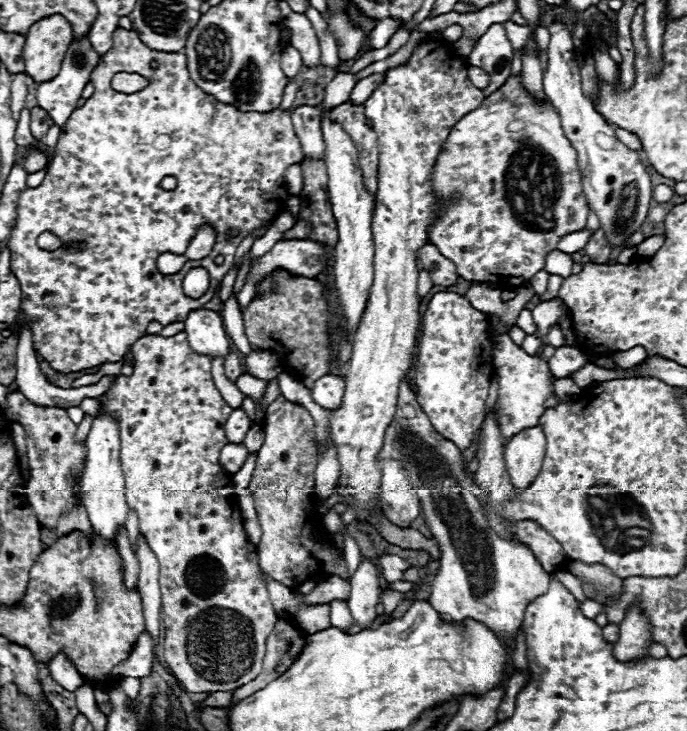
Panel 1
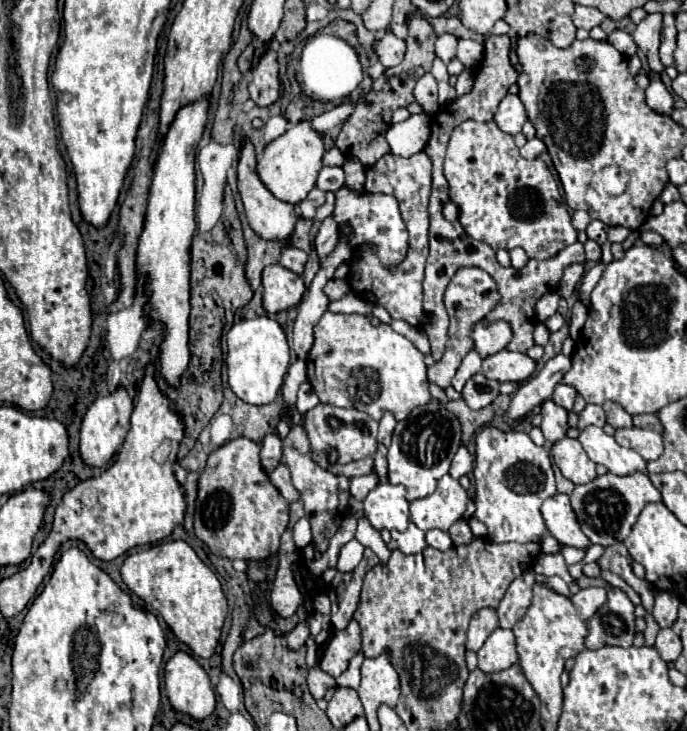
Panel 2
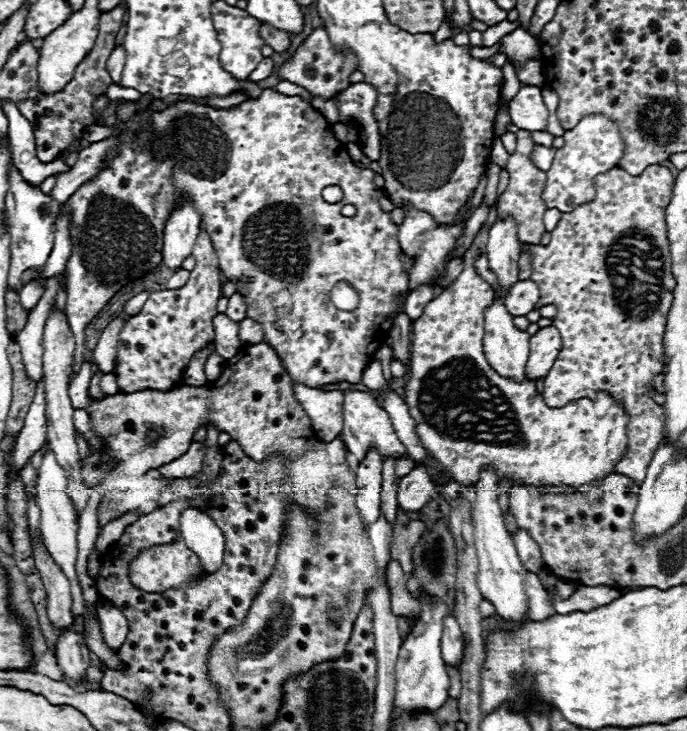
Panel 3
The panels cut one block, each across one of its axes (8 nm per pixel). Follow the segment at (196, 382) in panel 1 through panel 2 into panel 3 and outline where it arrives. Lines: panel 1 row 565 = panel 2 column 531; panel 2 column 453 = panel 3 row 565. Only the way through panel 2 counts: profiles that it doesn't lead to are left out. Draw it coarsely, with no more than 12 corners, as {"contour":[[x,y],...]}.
{"contour":[[182,536],[130,566],[132,584],[164,592],[202,574]]}

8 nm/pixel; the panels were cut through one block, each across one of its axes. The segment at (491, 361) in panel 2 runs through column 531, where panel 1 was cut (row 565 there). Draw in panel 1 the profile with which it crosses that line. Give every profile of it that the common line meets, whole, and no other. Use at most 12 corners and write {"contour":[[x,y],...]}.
{"contour":[[372,560],[350,578],[348,608],[354,622],[372,628],[380,578]]}

